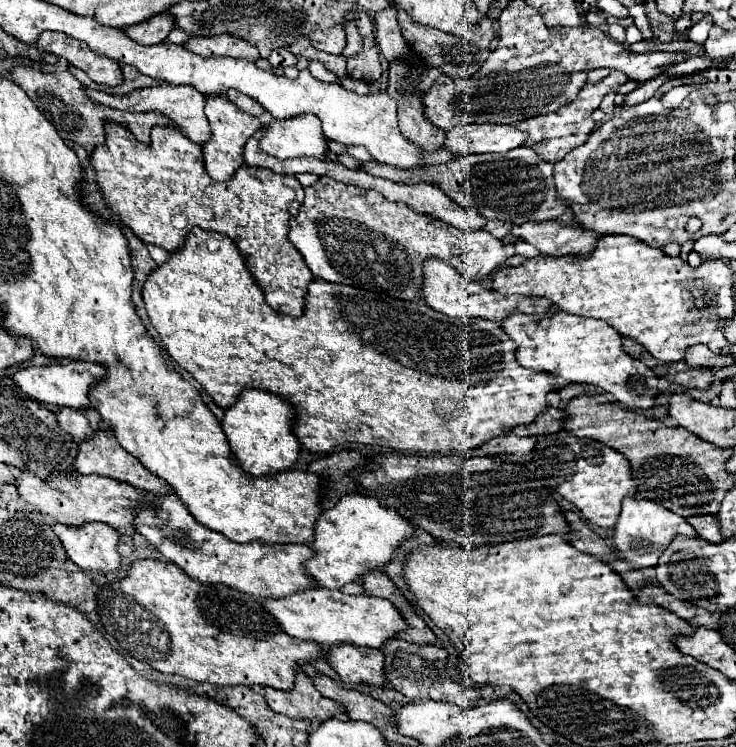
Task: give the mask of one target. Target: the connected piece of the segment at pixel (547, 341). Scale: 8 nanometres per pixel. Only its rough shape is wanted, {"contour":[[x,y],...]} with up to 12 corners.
{"contour":[[602,320],[502,322],[518,364],[594,384],[628,408],[658,380]]}

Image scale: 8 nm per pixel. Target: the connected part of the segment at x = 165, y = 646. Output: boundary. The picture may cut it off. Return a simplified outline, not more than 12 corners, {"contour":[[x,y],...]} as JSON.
{"contour":[[138,560],[98,592],[162,674],[290,690],[316,642],[258,598]]}

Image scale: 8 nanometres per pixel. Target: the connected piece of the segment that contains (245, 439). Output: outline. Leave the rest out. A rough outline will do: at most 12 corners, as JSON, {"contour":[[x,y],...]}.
{"contour":[[244,390],[222,430],[242,470],[272,476],[300,452],[294,408]]}

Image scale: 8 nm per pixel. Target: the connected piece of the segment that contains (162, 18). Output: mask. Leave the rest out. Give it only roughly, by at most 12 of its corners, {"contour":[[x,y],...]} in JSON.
{"contour":[[168,12],[128,26],[124,32],[138,44],[166,40],[174,18]]}

